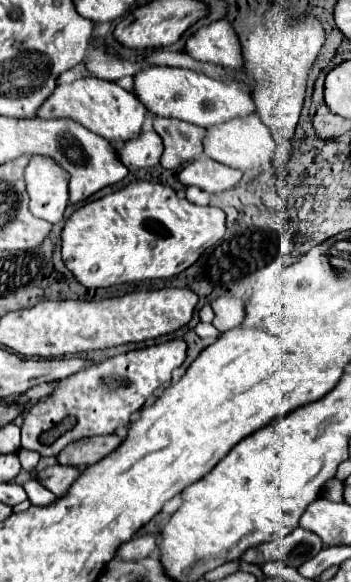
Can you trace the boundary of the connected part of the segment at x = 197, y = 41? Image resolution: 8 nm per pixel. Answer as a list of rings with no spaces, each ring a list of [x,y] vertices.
[[[217,20],[199,28],[185,44],[185,50],[201,62],[213,62],[227,68],[241,68],[243,56],[235,30],[227,20]]]

